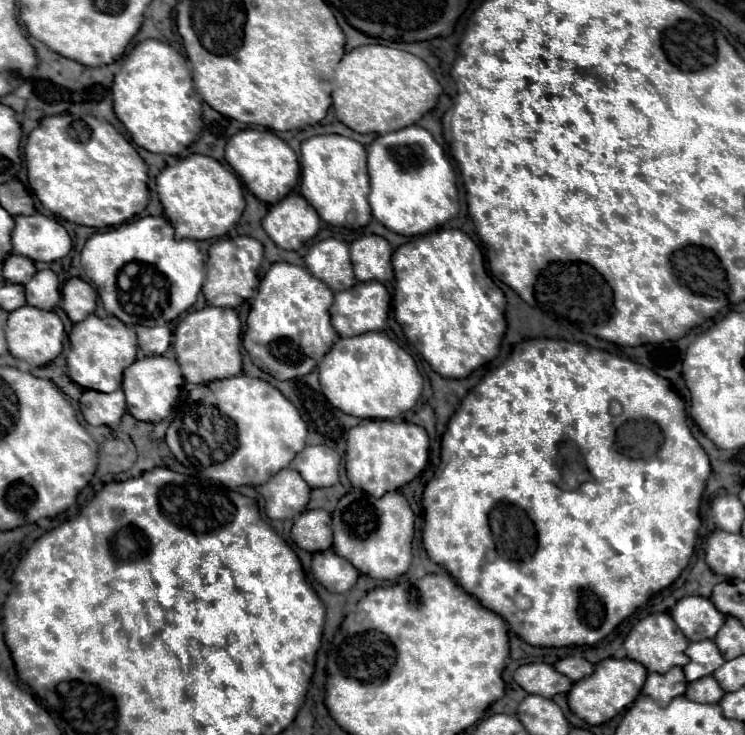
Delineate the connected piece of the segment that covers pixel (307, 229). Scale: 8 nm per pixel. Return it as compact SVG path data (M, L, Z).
M301 194L285 196L263 218L263 228L269 238L285 250L297 250L319 232L319 226L321 218Z

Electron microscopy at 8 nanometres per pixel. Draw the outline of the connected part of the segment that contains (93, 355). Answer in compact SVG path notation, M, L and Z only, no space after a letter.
M89 316L83 322L75 324L68 334L71 350L67 354L67 372L69 378L89 390L99 392L113 392L121 386L121 374L123 370L133 364L137 356L137 336L131 326L121 324L121 320L109 316Z

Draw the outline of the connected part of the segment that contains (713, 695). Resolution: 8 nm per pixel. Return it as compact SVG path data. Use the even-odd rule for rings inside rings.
M705 676L701 680L689 682L687 692L685 692L685 696L691 702L699 702L699 704L717 704L723 694L725 692L717 684L717 680L713 680L713 676Z

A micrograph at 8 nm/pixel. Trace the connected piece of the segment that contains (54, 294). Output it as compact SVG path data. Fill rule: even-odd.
M53 270L37 272L33 280L25 284L25 292L27 292L27 304L43 310L53 310L61 300L59 278Z

